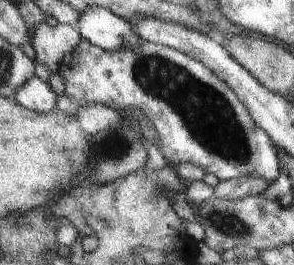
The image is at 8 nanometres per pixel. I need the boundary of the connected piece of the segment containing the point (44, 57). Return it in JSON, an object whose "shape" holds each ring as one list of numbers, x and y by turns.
{"shape":[[38,25,36,31,32,31,32,47,36,49,36,65,46,65,52,75,60,73,62,59,66,53,72,55,72,51,84,41,76,25]]}

